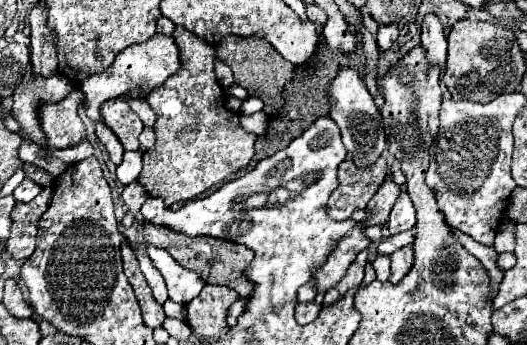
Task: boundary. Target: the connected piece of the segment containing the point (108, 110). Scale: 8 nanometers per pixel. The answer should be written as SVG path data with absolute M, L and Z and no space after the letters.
M116 98L116 100L104 102L100 114L102 114L104 124L110 126L110 130L118 136L124 150L136 150L138 148L138 136L140 136L144 124L130 110L126 98Z

